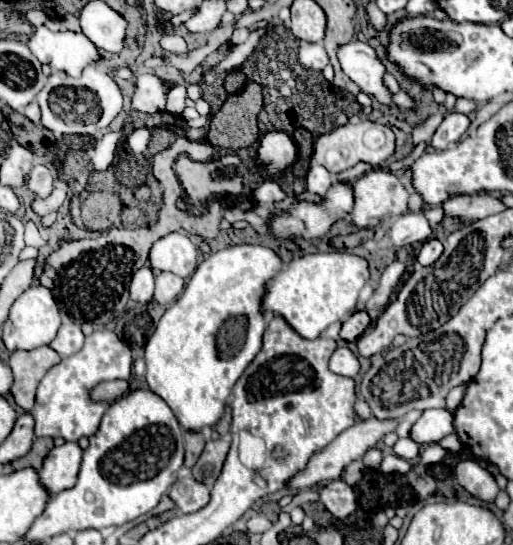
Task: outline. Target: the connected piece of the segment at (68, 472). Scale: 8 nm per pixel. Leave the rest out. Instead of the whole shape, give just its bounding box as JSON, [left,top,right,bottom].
[39,443,83,497]

